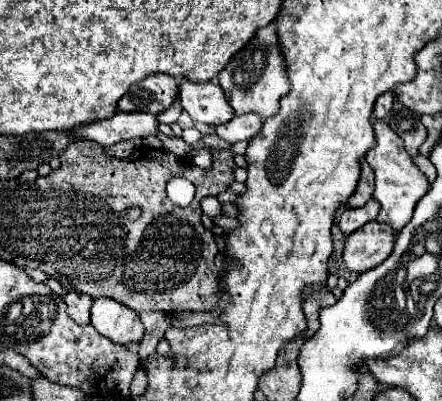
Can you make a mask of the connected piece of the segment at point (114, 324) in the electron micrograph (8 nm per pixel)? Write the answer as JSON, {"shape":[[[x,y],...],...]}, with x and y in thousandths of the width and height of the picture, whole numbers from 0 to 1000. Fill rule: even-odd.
{"shape":[[[247,741],[210,746],[206,810],[242,845],[274,860],[292,850],[319,850],[328,825],[314,800],[314,786],[301,781],[301,771],[283,771],[283,761],[247,751]]]}

